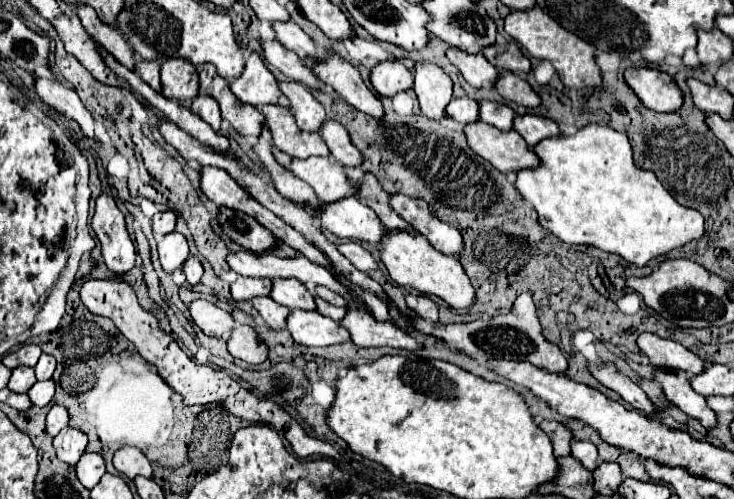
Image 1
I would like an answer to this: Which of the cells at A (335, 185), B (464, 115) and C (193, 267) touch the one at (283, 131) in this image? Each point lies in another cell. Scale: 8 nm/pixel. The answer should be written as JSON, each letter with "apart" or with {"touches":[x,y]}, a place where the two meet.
{"A":{"touches":[298,157]},"B":"apart","C":"apart"}

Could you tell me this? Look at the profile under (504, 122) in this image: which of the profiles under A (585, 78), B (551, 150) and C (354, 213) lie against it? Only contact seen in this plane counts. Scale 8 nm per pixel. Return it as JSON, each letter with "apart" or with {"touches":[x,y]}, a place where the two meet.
{"A":"apart","B":"apart","C":"apart"}

